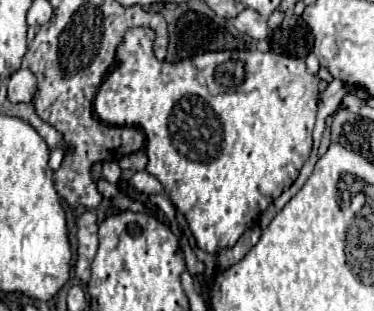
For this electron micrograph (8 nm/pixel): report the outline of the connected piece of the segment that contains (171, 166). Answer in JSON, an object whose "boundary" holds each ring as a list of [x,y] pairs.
{"boundary":[[[130,28],[118,50],[116,50],[116,66],[108,76],[104,78],[102,86],[98,88],[96,100],[94,100],[94,114],[98,116],[100,122],[110,124],[110,126],[136,126],[144,132],[146,136],[146,156],[148,156],[148,166],[146,172],[156,176],[160,184],[164,186],[164,194],[170,198],[174,208],[182,212],[182,216],[188,222],[190,232],[196,238],[196,246],[204,252],[218,254],[226,248],[232,248],[238,238],[252,228],[260,214],[270,206],[276,196],[280,196],[290,184],[298,178],[298,172],[302,164],[308,160],[310,150],[312,150],[312,128],[316,120],[316,104],[318,104],[318,78],[306,70],[306,64],[302,58],[288,58],[280,56],[274,52],[252,52],[252,50],[224,50],[224,52],[204,52],[180,62],[166,62],[158,60],[154,56],[154,30],[152,28]]]}

